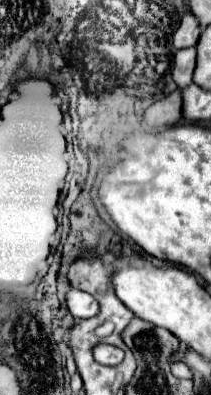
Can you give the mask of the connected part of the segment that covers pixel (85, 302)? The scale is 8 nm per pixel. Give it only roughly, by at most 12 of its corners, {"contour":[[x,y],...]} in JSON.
{"contour":[[71,289],[67,309],[77,321],[99,313],[89,293]]}

